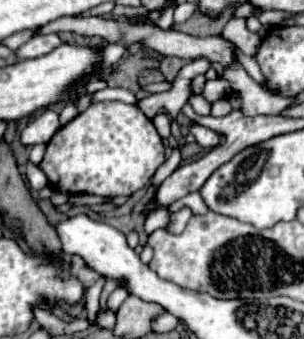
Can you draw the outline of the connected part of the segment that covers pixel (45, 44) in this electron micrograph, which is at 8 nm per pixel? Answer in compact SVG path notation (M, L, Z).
M44 34L44 36L34 36L32 40L28 40L24 46L20 46L16 50L18 58L38 58L42 54L48 54L50 50L54 50L56 46L60 46L62 40L58 38L58 34Z

